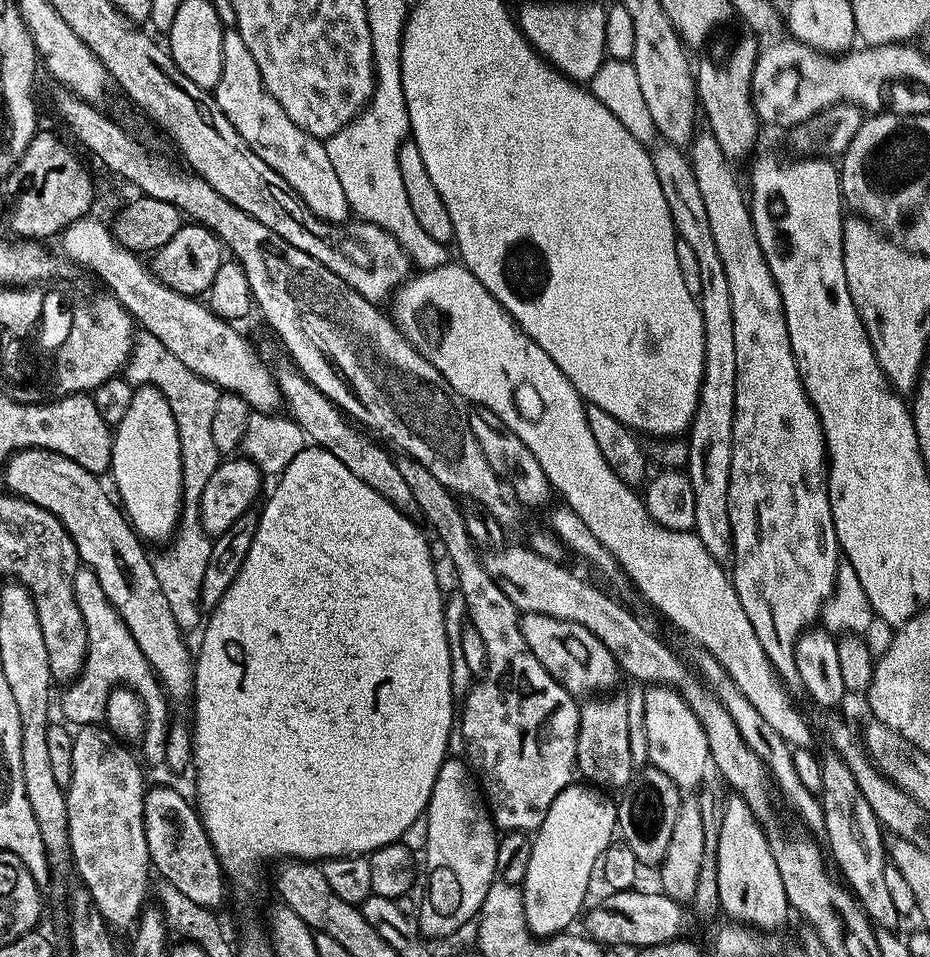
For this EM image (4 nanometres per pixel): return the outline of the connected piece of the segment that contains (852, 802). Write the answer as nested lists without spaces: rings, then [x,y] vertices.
[[[828,754],[828,757],[823,757],[822,765],[824,771],[823,835],[828,836],[827,851],[830,853],[831,861],[834,864],[836,862],[840,867],[839,875],[873,925],[880,930],[899,929],[902,917],[898,914],[898,910],[894,910],[894,901],[886,882],[886,870],[890,867],[890,857],[886,839],[884,840],[885,829],[874,814],[874,810],[870,810],[870,802],[866,802],[854,774],[850,774],[850,766],[846,766],[844,759],[835,754]]]

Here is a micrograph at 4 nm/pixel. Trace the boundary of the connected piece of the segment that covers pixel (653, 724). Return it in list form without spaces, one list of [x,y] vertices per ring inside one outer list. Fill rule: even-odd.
[[[656,686],[647,693],[646,729],[649,738],[651,767],[662,770],[670,782],[680,787],[681,793],[692,794],[710,772],[710,746],[702,722],[690,710],[683,696],[675,688]]]

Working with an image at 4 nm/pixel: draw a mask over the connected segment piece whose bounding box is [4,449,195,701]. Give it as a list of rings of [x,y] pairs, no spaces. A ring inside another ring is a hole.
[[[32,449],[18,452],[4,466],[4,480],[11,495],[28,500],[34,505],[46,510],[58,517],[64,528],[67,529],[72,541],[75,542],[76,552],[80,556],[81,563],[89,570],[97,574],[104,594],[120,614],[123,622],[127,624],[132,636],[134,636],[140,650],[153,668],[158,681],[164,687],[164,691],[173,700],[188,699],[195,691],[195,659],[182,637],[184,632],[178,626],[170,603],[164,595],[160,581],[156,578],[156,572],[151,555],[148,556],[144,542],[137,535],[135,529],[127,520],[123,509],[110,498],[101,483],[103,481],[78,465],[73,459],[65,455],[54,454],[53,451]]]

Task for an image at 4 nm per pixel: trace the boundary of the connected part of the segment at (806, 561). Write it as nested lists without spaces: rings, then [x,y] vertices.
[[[704,130],[697,135],[696,139],[692,141],[690,145],[690,159],[693,170],[696,171],[696,176],[698,180],[699,189],[702,190],[702,198],[705,199],[707,217],[710,218],[710,227],[714,232],[714,241],[716,246],[718,246],[719,257],[722,258],[722,264],[726,270],[727,281],[730,284],[730,295],[733,299],[733,312],[734,312],[734,347],[738,349],[738,386],[736,387],[736,417],[734,418],[734,462],[732,463],[732,469],[730,470],[730,520],[732,522],[732,547],[734,549],[734,565],[736,564],[736,569],[731,569],[730,575],[732,577],[732,583],[736,585],[736,593],[738,598],[742,602],[742,610],[746,610],[746,618],[750,618],[750,626],[754,626],[754,634],[758,634],[758,642],[762,642],[762,646],[766,650],[766,654],[772,660],[772,665],[776,669],[780,679],[784,682],[799,681],[800,675],[798,674],[798,662],[796,661],[796,643],[800,641],[800,637],[804,635],[805,632],[809,631],[813,627],[812,624],[821,619],[824,614],[824,607],[826,602],[834,594],[836,589],[836,579],[838,578],[838,570],[842,563],[842,549],[838,538],[836,537],[836,527],[834,526],[834,518],[832,517],[832,503],[830,502],[830,494],[828,493],[828,470],[830,467],[830,461],[828,458],[828,441],[824,439],[824,427],[820,421],[820,416],[816,412],[816,408],[812,405],[812,399],[808,396],[808,391],[804,385],[804,379],[800,373],[800,364],[796,361],[796,351],[792,345],[792,339],[790,338],[790,330],[788,329],[788,319],[784,313],[784,303],[782,302],[782,294],[780,293],[780,287],[776,285],[776,279],[774,274],[770,270],[770,266],[766,262],[766,258],[762,254],[762,246],[758,242],[758,234],[754,230],[754,222],[752,221],[752,210],[749,201],[746,199],[746,192],[740,189],[740,180],[736,177],[736,172],[734,169],[733,161],[726,158],[726,154],[722,154],[722,146],[718,146],[718,138],[714,138],[711,131]]]

